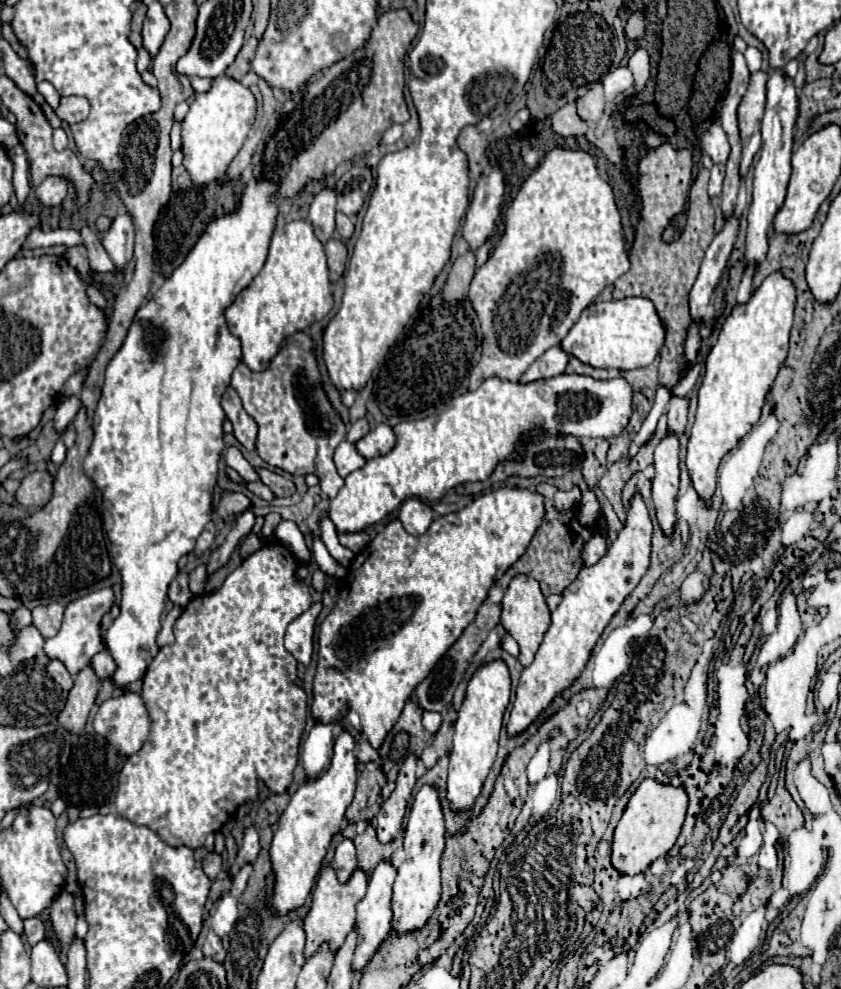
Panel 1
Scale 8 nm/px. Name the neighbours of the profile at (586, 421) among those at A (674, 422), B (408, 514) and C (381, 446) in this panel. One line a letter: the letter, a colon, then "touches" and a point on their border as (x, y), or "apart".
A: apart
B: touches (412, 497)
C: touches (391, 449)

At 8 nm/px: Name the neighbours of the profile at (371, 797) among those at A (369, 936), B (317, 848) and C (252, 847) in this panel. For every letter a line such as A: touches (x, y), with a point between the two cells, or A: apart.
A: apart
B: touches (353, 795)
C: apart

